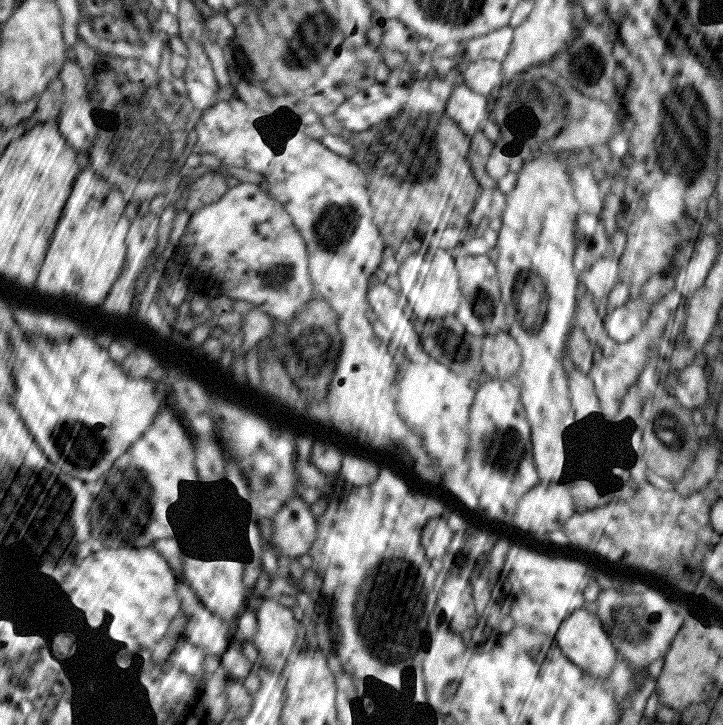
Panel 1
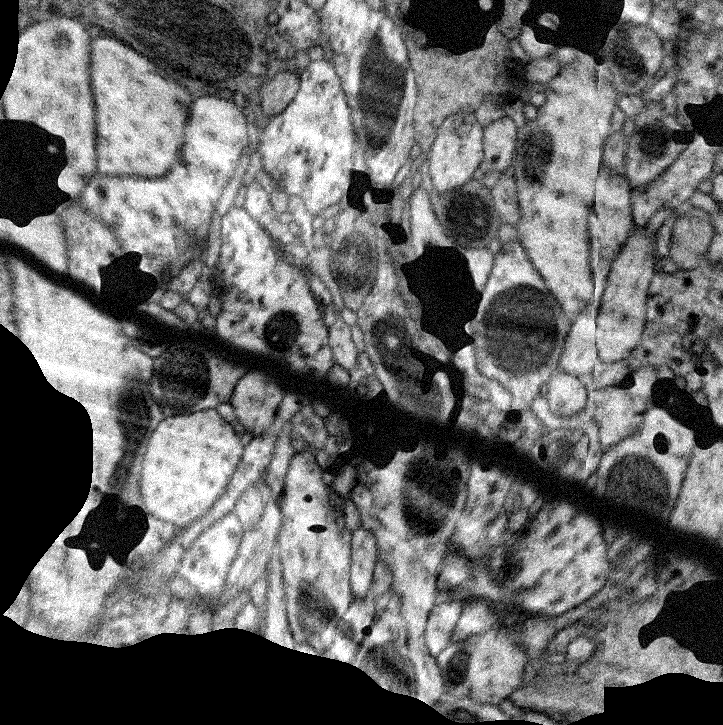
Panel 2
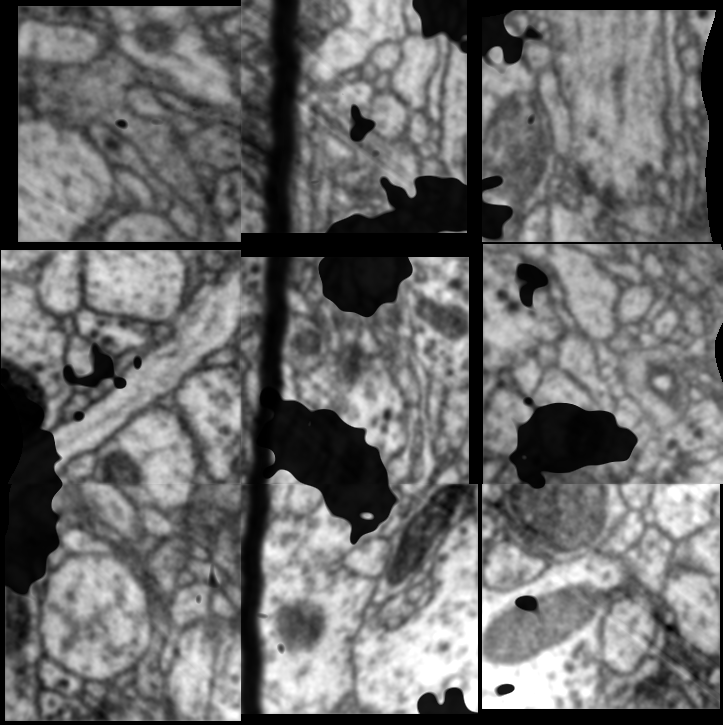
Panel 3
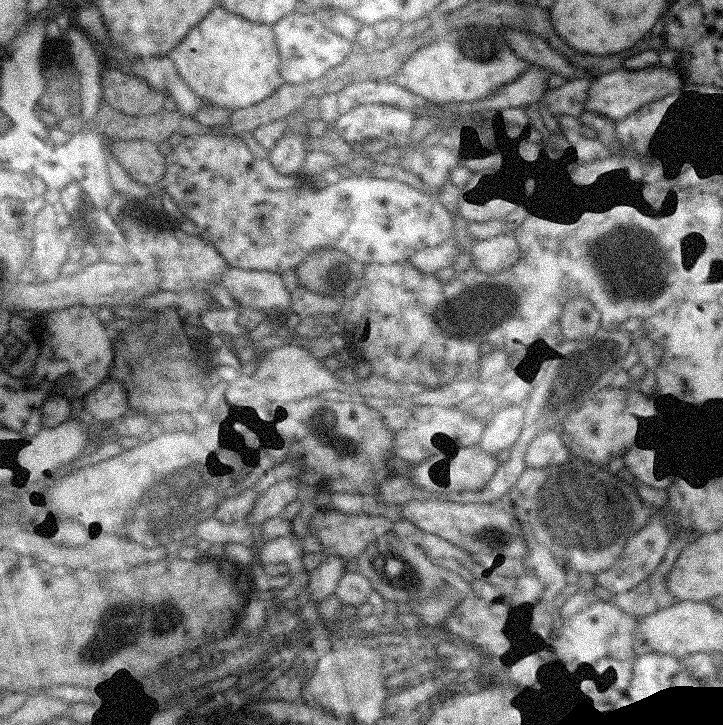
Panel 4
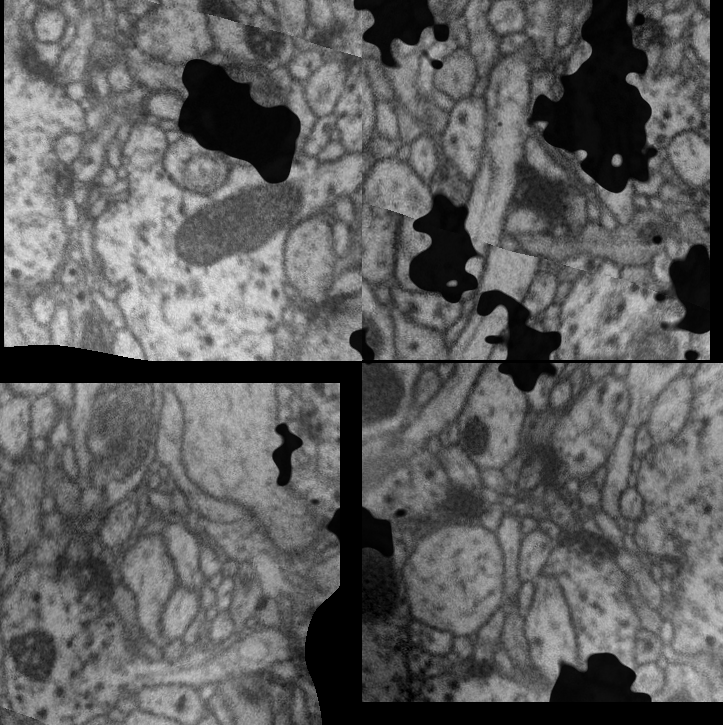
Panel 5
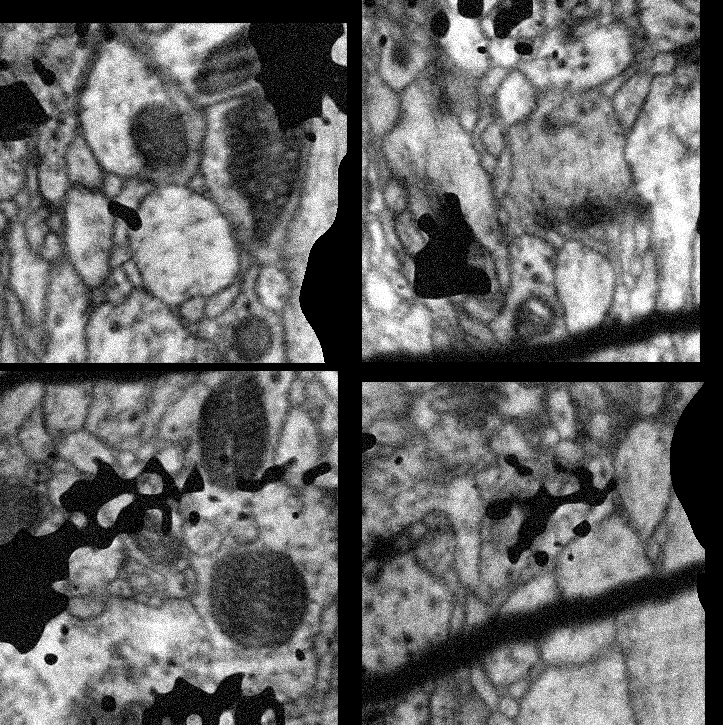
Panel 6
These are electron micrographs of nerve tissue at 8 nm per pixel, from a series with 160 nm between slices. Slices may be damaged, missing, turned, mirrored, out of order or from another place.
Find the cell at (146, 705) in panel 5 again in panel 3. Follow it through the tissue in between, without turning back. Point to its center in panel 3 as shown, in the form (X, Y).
(577, 359)

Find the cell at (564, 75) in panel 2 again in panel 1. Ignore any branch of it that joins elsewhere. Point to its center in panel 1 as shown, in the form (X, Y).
(536, 275)

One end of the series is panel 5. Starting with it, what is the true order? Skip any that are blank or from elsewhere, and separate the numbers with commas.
5, 3, 4, 6, 1, 2

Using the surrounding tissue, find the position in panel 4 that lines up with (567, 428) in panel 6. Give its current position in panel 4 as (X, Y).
(33, 58)

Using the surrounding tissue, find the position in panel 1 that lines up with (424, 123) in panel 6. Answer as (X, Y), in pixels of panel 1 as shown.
(563, 139)

